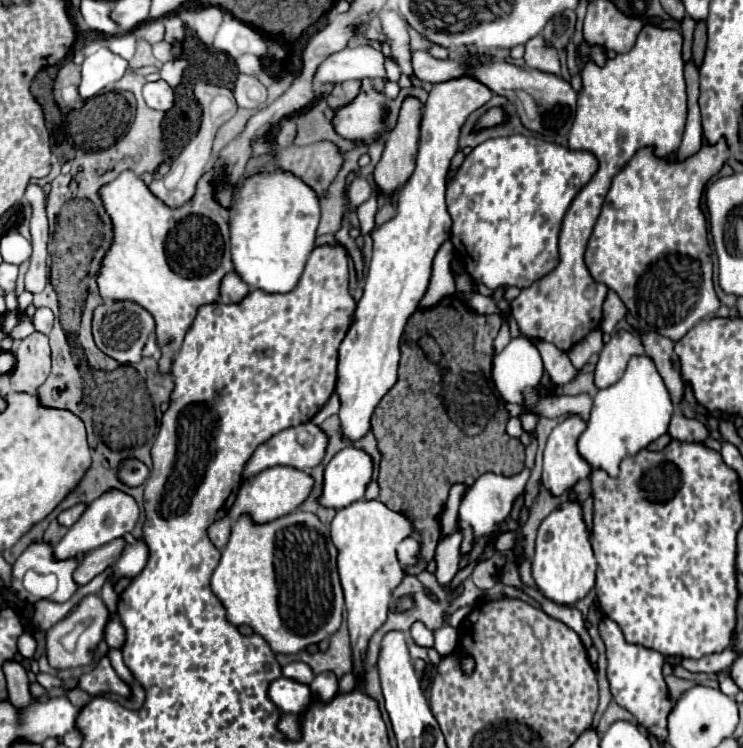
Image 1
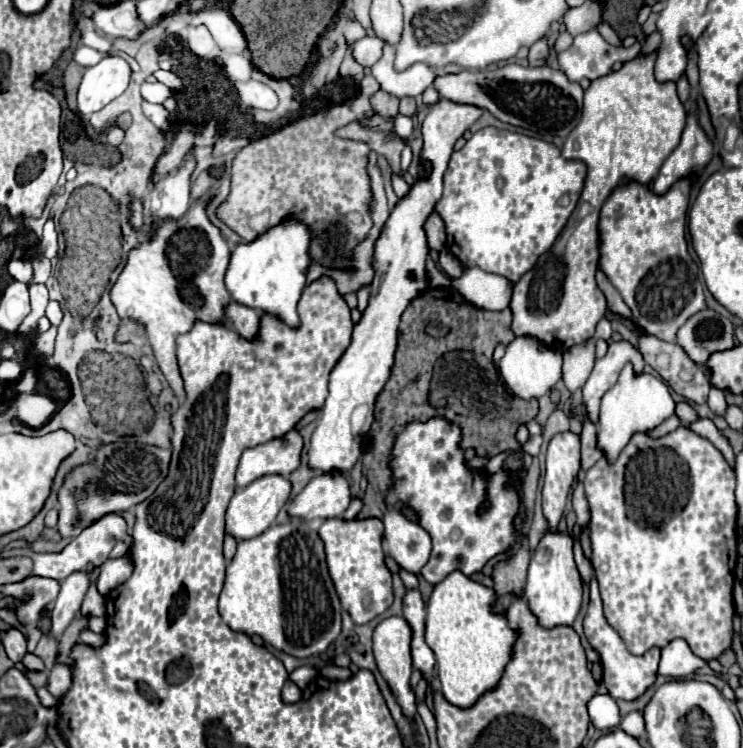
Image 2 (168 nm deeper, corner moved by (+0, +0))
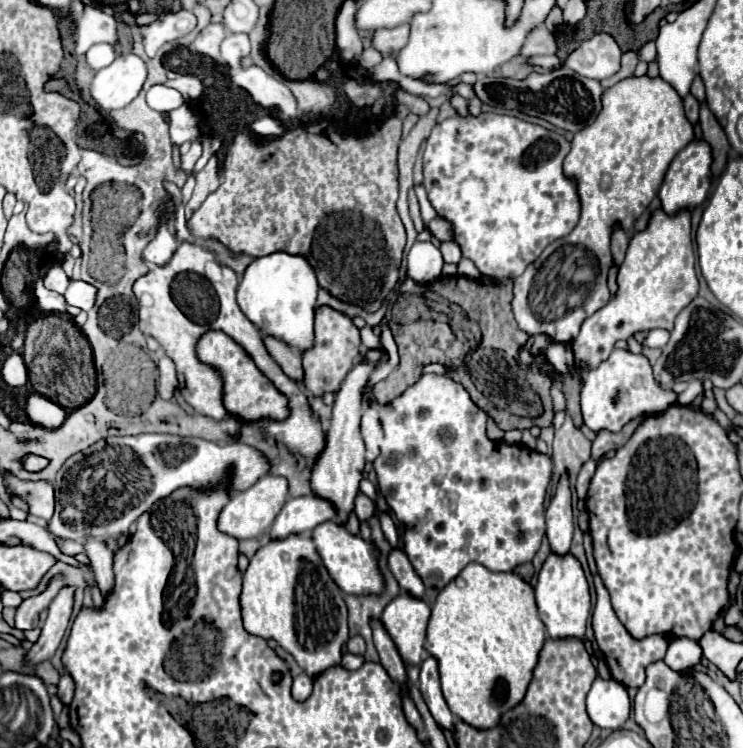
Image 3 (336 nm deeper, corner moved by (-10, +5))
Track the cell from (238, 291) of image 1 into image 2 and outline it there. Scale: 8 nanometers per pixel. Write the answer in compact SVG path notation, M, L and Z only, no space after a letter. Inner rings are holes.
M232 302L226 308L226 318L232 322L232 328L244 340L256 340L258 338L258 328L260 328L260 312L258 310Z

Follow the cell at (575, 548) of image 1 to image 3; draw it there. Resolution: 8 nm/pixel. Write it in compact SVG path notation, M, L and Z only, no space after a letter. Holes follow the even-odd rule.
M554 553L548 555L548 559L544 561L538 573L536 603L538 603L540 619L550 637L554 639L564 639L564 637L582 639L584 637L592 601L590 601L590 587L584 577L582 565L572 553L566 553L566 557L554 557Z

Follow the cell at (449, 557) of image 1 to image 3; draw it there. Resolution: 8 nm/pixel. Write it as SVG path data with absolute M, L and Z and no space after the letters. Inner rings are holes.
M470 563L440 591L428 623L426 651L438 659L442 693L450 711L476 729L492 729L504 711L522 701L544 639L546 629L538 617L534 589L514 573L494 573L480 563Z

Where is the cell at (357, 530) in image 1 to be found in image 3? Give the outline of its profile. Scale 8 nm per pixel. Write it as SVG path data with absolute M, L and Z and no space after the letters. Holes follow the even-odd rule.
M326 521L322 525L318 525L312 533L314 545L318 549L318 553L324 559L324 565L328 569L328 573L332 575L332 579L336 581L336 585L348 593L348 595L382 595L386 581L384 575L380 573L380 551L376 549L376 545L372 541L364 541L360 535L352 535L348 531L346 525L336 523L336 521Z

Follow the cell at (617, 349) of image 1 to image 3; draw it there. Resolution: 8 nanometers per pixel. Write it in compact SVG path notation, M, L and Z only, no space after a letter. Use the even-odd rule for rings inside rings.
M614 349L612 355L598 365L598 369L584 373L582 379L582 417L584 423L596 433L600 429L620 431L630 419L644 411L666 411L678 397L674 391L662 389L654 381L650 361L642 353L636 355L630 349Z

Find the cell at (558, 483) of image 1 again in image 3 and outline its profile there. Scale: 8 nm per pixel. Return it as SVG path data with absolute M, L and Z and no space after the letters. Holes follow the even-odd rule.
M562 473L554 499L546 509L546 535L554 553L564 555L570 551L572 531L574 531L574 515L572 515L572 491L570 491L570 473Z

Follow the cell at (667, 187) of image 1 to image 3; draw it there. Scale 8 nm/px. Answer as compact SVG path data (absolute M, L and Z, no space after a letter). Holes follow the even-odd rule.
M656 209L650 215L650 225L642 233L630 237L626 257L618 269L618 293L610 299L602 311L596 311L584 321L580 335L572 343L576 365L584 369L594 369L614 349L614 343L628 339L636 331L650 329L674 329L674 319L678 313L698 297L700 283L696 275L696 257L690 237L690 211L682 209L678 213L664 213Z

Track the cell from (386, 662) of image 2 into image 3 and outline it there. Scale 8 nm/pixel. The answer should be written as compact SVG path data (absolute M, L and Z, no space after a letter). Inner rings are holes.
M408 593L396 597L380 617L406 665L420 665L424 659L428 619L430 607L422 599L410 597Z

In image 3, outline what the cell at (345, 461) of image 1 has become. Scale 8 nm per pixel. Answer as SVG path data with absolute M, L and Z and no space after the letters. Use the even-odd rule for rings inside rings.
M314 493L288 499L276 517L270 535L272 537L288 537L290 533L304 533L314 529L316 525L334 519L334 505L330 501L322 501L322 497L314 497Z

